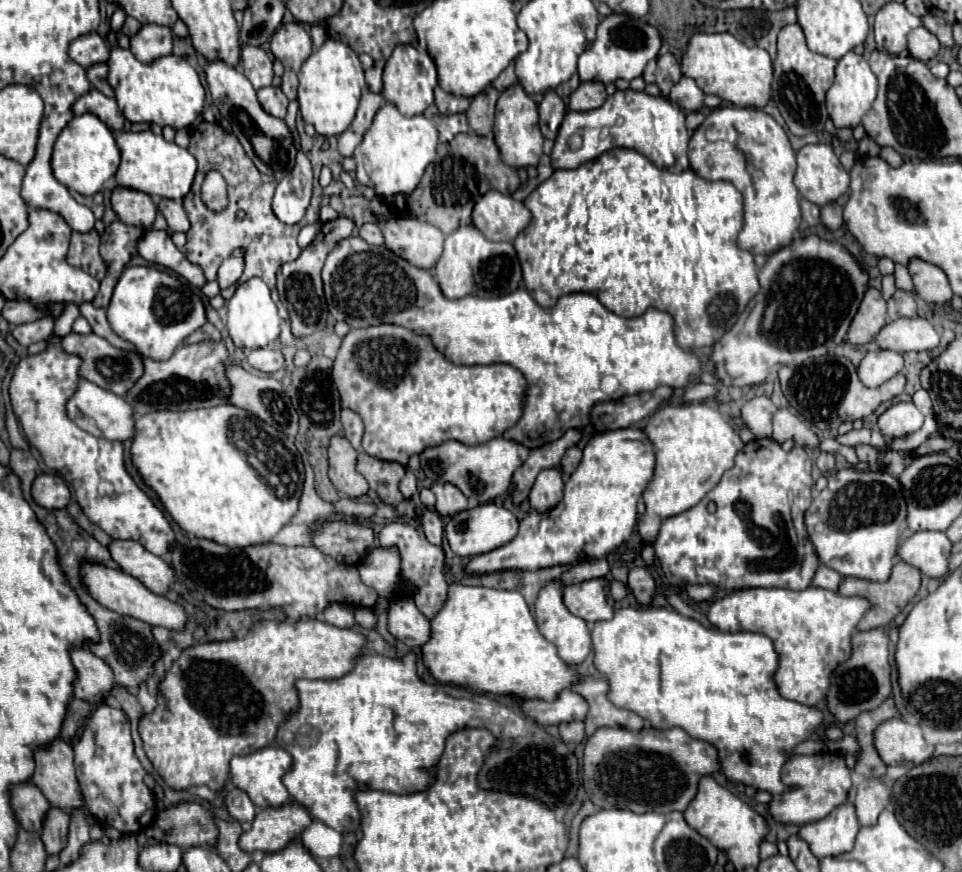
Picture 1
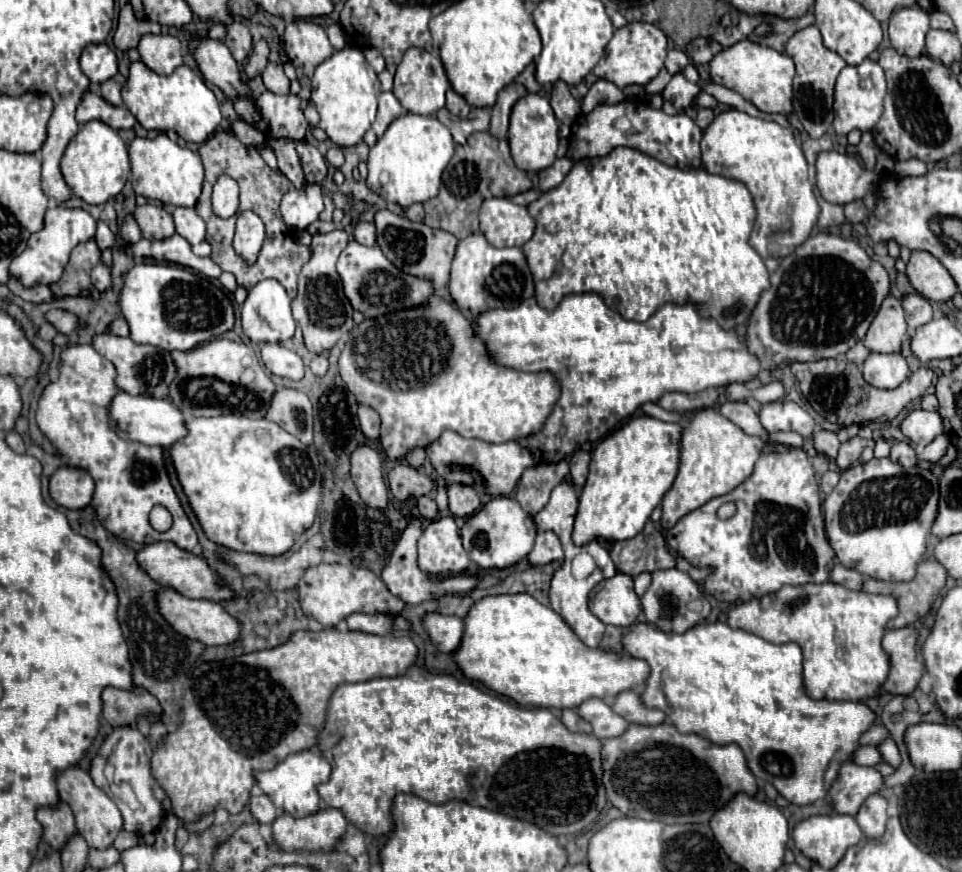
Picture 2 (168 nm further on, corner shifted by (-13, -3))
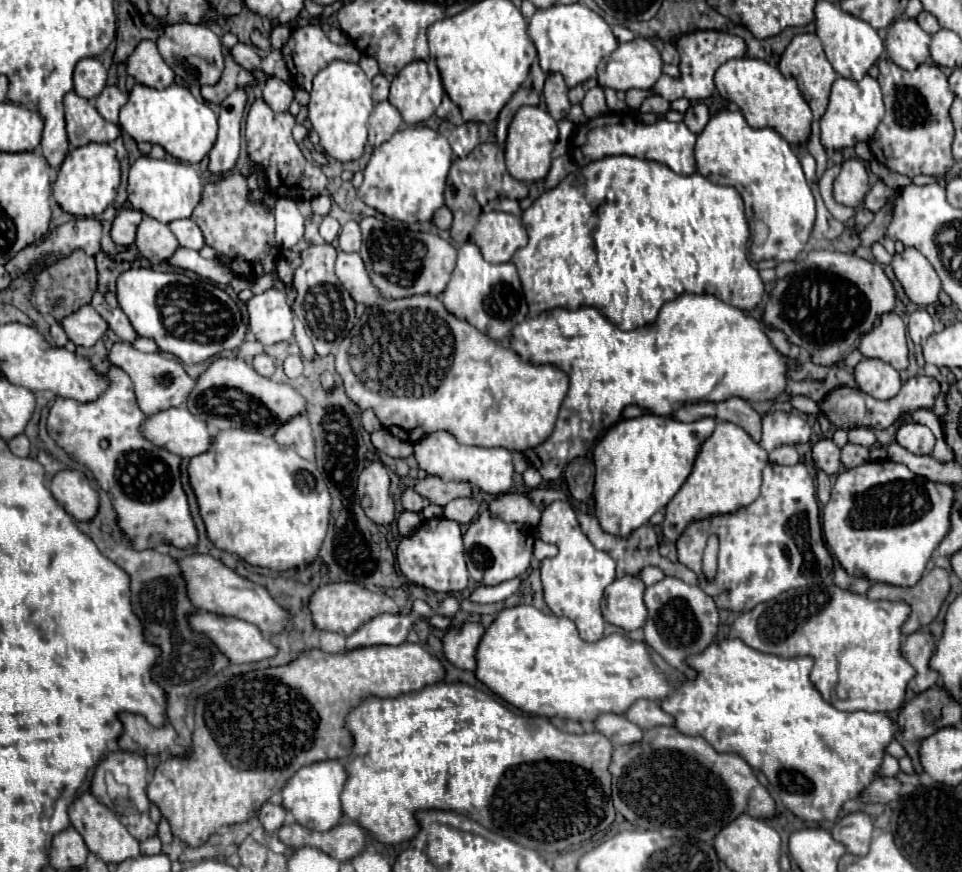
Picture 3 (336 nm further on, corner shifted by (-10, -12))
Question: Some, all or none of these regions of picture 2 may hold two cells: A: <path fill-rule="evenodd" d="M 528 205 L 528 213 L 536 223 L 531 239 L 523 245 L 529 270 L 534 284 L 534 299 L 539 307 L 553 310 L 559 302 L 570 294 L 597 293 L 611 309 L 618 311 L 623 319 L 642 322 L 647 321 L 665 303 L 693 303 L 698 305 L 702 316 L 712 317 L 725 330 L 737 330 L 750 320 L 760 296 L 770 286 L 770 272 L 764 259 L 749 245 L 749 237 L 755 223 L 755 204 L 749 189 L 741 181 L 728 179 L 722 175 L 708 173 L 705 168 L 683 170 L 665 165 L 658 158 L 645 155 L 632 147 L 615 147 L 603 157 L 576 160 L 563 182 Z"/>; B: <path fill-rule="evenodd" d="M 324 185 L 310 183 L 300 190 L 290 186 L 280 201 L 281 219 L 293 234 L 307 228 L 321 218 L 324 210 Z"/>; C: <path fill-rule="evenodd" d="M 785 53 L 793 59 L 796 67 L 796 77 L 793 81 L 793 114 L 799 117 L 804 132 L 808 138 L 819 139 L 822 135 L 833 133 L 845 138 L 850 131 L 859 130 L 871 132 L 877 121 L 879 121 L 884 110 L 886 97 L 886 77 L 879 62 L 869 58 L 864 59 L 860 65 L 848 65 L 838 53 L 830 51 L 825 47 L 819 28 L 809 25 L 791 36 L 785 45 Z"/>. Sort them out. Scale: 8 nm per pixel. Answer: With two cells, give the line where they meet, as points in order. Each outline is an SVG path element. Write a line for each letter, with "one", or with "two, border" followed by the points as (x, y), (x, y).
A: one
B: one
C: two, border (847, 63), (836, 76), (833, 87), (832, 130)

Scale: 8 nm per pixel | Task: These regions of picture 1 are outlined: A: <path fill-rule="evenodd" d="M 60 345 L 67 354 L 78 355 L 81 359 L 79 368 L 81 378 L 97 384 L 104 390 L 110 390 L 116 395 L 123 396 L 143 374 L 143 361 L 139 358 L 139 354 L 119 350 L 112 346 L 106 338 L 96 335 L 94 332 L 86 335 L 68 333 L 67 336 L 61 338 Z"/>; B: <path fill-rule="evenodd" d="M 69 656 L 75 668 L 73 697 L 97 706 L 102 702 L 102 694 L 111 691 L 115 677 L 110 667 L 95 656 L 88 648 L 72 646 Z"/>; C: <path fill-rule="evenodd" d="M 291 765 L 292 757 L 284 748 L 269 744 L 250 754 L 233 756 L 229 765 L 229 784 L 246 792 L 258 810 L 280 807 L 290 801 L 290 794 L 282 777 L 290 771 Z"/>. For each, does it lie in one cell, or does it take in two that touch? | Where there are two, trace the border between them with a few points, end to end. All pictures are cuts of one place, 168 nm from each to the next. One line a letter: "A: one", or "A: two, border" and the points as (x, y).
A: one
B: one
C: one

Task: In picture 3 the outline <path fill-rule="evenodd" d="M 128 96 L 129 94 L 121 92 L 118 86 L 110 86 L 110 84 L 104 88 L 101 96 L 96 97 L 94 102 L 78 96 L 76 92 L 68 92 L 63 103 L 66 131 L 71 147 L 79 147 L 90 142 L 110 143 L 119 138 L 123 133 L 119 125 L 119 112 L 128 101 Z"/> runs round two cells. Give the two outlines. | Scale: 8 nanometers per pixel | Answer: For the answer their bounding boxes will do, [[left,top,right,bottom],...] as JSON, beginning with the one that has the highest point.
[[94,86,129,124],[64,92,123,147]]

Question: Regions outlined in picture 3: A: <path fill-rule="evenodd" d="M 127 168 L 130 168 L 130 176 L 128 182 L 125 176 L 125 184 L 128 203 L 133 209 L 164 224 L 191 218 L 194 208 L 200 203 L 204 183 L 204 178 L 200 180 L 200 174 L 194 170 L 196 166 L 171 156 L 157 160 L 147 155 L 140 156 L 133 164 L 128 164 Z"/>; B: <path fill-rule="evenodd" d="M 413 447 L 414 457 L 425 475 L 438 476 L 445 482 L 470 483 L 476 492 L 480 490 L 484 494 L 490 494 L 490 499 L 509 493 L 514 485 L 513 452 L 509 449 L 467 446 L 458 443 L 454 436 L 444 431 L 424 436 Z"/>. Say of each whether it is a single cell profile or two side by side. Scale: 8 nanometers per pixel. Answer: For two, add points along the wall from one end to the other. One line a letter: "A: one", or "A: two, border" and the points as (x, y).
A: one
B: one

